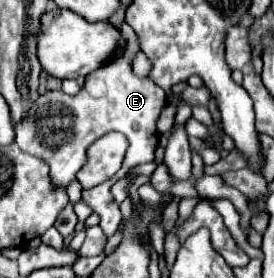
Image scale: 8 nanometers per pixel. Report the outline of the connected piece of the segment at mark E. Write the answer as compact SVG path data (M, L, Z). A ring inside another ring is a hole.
M126 22L120 26L120 30L124 36L122 48L102 68L86 76L86 82L76 96L68 96L64 92L48 92L36 100L36 104L30 108L28 118L16 124L16 144L20 146L20 150L46 160L50 166L52 186L64 190L70 182L76 180L76 172L86 162L86 148L96 138L112 130L122 132L128 138L130 146L124 156L124 164L114 176L114 180L106 180L96 188L82 190L84 204L88 204L96 214L100 214L100 228L106 236L112 236L122 220L120 208L112 200L110 186L116 180L124 178L130 168L154 160L154 152L158 148L156 120L160 118L160 112L166 104L166 94L160 86L156 86L150 78L140 78L132 72L130 60L138 52L138 40L134 30Z

